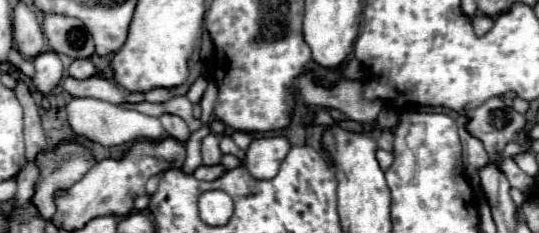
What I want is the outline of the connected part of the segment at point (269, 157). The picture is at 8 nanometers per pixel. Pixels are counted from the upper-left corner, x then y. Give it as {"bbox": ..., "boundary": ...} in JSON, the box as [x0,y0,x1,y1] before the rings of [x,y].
{"bbox":[244,137,290,179],"boundary":[[[262,137],[248,147],[244,165],[254,179],[272,179],[288,151],[290,143],[286,137]]]}

